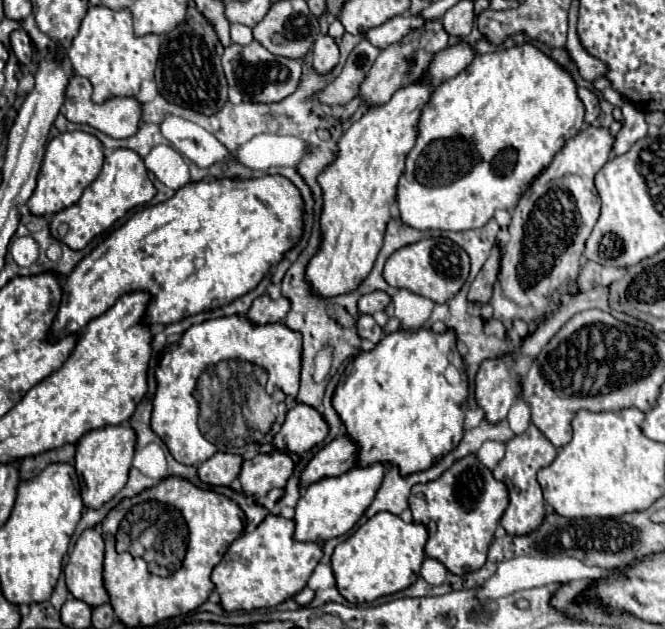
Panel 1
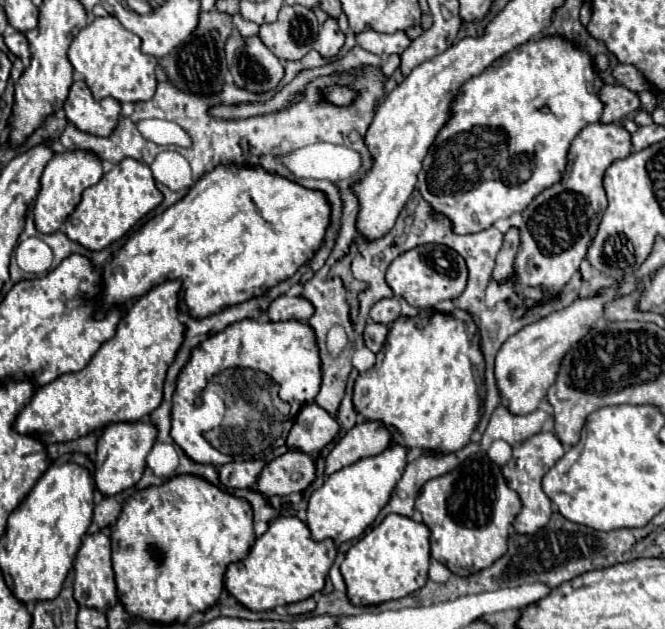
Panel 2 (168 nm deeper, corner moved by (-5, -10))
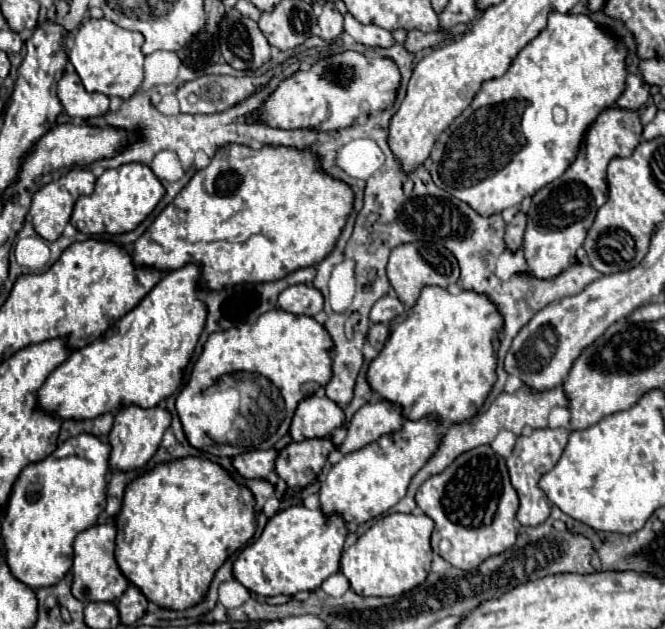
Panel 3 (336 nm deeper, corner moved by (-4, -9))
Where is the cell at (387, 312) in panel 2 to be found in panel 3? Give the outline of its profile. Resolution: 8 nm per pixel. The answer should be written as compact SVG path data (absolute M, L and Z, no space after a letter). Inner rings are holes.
M383 296L375 302L375 306L371 308L371 322L381 322L381 324L389 324L393 318L403 314L403 304L399 298L395 296Z

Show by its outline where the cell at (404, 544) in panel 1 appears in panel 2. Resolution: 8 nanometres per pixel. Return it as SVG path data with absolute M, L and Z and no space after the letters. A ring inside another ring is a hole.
M388 515L380 525L372 527L356 545L350 547L346 559L340 565L340 571L346 581L350 601L354 605L368 607L368 605L378 605L384 601L406 597L412 591L424 587L424 583L428 581L428 561L430 561L430 529L424 523L416 523L410 517Z

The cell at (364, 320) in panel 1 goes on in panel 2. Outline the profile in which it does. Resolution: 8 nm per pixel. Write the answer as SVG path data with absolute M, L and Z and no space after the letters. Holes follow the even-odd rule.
M370 321L370 323L366 325L366 329L364 329L364 343L366 343L366 347L368 347L370 351L378 353L380 347L384 345L386 335L388 335L388 327L386 327L386 325Z

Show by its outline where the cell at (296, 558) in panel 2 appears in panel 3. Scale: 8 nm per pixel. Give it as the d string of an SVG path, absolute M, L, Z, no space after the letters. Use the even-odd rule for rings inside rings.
M291 506L277 512L265 526L259 540L239 552L233 562L233 576L249 592L257 596L297 594L301 590L317 590L323 580L339 570L339 556L347 538L345 522L333 516L327 520L321 510L307 510L305 506Z

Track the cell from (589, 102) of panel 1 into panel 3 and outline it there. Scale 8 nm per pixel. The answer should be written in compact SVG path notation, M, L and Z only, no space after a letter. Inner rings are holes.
M629 74L625 80L625 90L615 102L615 108L623 108L623 110L637 108L639 110L641 106L645 106L647 100L649 100L649 86L645 86L645 82L641 82L639 76Z

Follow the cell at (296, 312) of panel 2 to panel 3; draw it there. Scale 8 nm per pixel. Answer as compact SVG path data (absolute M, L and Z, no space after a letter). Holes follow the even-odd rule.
M305 284L289 286L279 294L277 304L281 310L291 314L315 316L317 312L323 310L323 296L313 286L305 286Z

